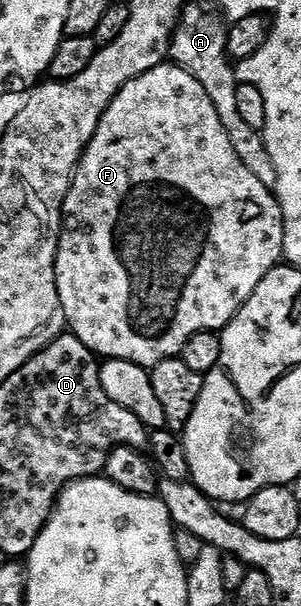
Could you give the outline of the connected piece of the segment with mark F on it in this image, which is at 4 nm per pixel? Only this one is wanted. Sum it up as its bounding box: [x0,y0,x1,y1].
[55,61,285,369]

